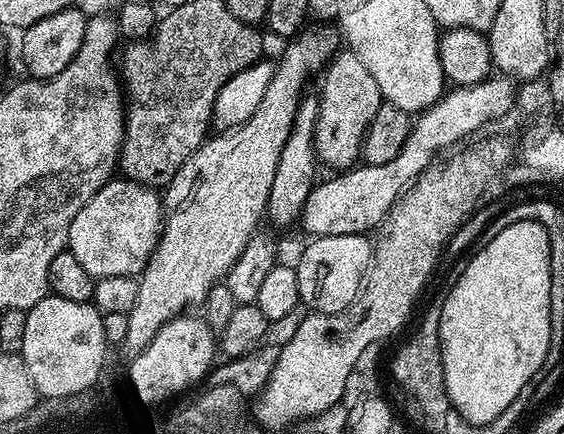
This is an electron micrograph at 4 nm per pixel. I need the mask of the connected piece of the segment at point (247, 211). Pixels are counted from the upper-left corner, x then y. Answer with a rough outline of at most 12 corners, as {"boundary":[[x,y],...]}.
{"boundary":[[299,33],[239,128],[162,193],[122,351],[202,305],[264,219],[307,79],[337,51]]}

